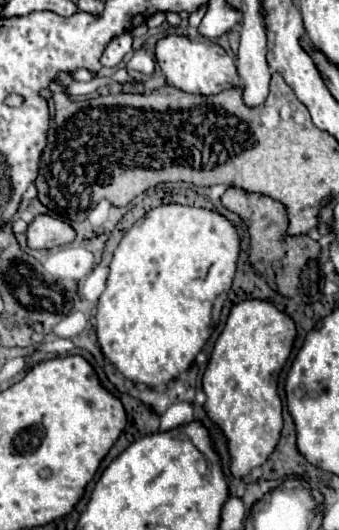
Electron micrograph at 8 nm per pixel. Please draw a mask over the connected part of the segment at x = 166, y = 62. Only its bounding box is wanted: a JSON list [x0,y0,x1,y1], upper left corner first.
[156,34,240,94]

